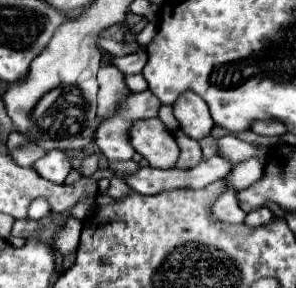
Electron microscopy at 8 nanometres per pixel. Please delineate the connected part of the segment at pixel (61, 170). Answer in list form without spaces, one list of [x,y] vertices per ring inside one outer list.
[[[49,151],[45,157],[41,157],[33,165],[41,177],[53,181],[53,183],[65,183],[69,171],[71,171],[71,159],[65,151]]]

